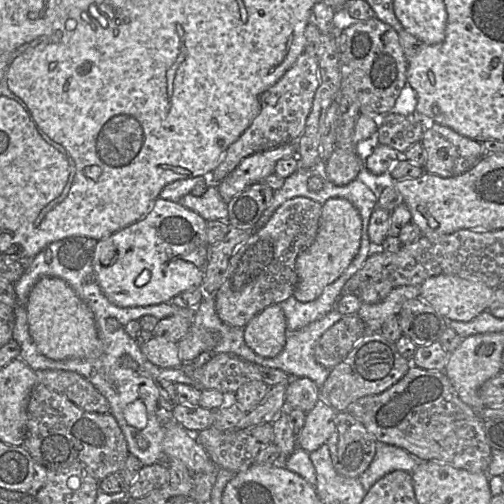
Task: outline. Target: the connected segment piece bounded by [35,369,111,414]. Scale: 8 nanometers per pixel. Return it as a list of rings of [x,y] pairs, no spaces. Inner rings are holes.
[[[37,370],[37,382],[65,395],[87,412],[106,414],[111,412],[108,400],[82,375],[68,370]]]

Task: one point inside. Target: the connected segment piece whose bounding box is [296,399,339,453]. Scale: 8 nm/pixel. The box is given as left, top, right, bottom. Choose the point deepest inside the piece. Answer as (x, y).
(319, 425)

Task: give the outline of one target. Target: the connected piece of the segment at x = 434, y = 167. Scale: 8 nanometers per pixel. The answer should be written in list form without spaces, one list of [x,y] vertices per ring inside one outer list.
[[[438,123],[425,128],[421,144],[426,152],[425,171],[443,178],[463,174],[483,157],[482,143]]]

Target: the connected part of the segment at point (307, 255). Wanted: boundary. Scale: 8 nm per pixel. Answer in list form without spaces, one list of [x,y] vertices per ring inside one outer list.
[[[344,198],[328,199],[323,205],[320,226],[314,242],[296,259],[297,285],[294,297],[300,302],[317,299],[326,286],[348,268],[360,248],[362,219],[354,205]]]

